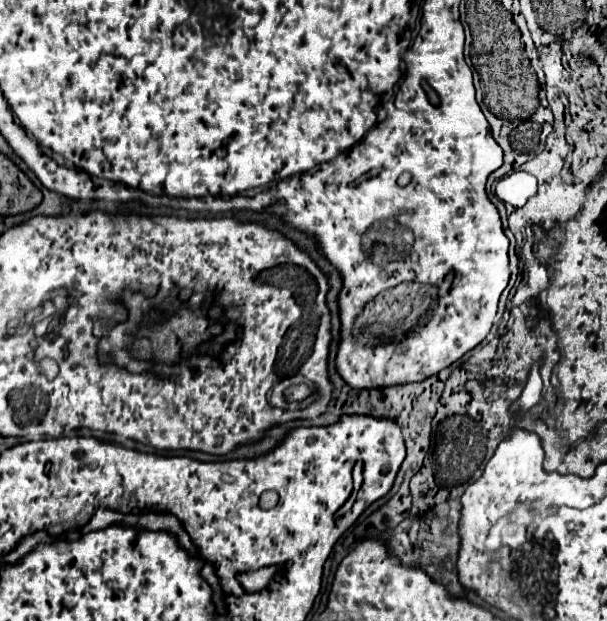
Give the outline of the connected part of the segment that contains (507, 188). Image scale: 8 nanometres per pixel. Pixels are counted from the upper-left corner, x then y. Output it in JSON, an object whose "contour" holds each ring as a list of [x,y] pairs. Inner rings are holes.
{"contour":[[[511,172],[497,182],[495,194],[503,204],[509,204],[513,208],[521,208],[521,206],[525,206],[525,202],[529,198],[535,196],[535,188],[537,188],[537,180],[531,174]]]}

